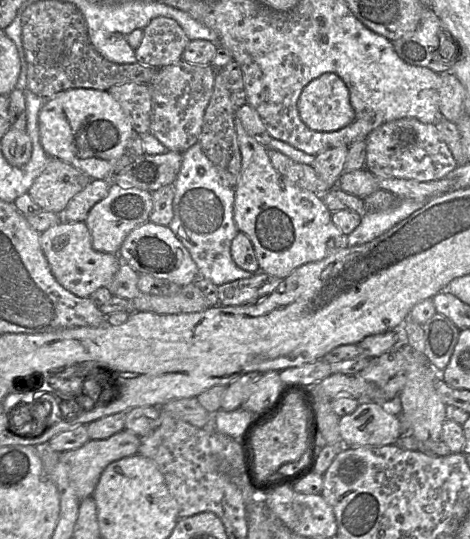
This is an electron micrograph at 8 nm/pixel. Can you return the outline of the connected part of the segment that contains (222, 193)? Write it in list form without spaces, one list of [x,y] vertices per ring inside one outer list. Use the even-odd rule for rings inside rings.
[[[199,142],[182,153],[181,168],[173,188],[174,217],[168,226],[189,251],[198,267],[199,276],[216,286],[251,277],[253,273],[239,268],[231,257],[231,243],[239,232],[234,221],[235,189],[224,184],[216,166],[202,152]],[[199,169],[204,169],[203,175],[199,174]]]

